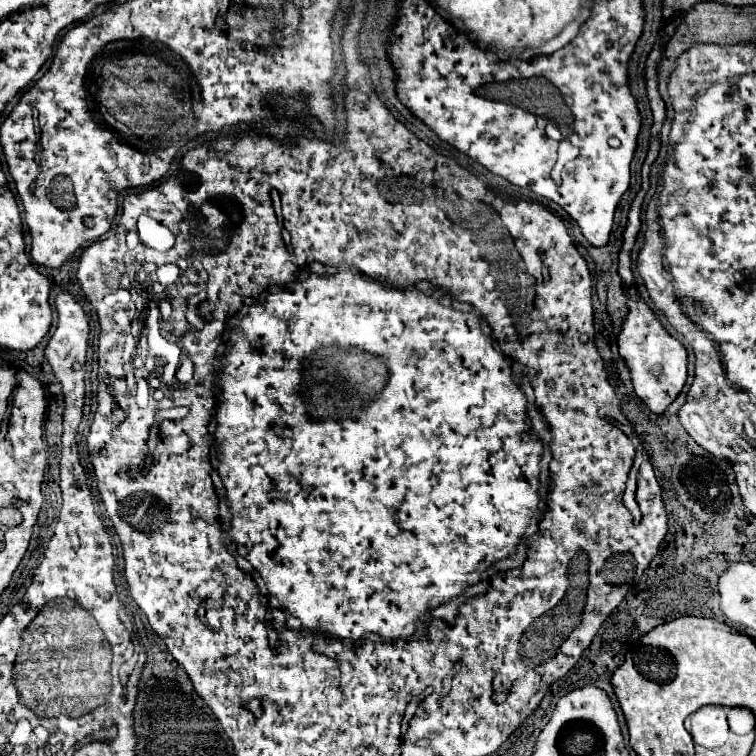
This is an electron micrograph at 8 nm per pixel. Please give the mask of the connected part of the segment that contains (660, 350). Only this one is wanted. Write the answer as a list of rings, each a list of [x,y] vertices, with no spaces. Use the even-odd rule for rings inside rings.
[[[636,293],[630,295],[628,307],[630,307],[630,313],[626,315],[626,321],[622,325],[622,333],[618,337],[620,355],[628,363],[636,395],[654,413],[664,413],[668,409],[668,405],[680,395],[680,391],[686,383],[686,377],[688,377],[686,347],[662,327],[662,323],[656,319],[656,315],[648,307],[648,303],[644,299],[636,297]]]

